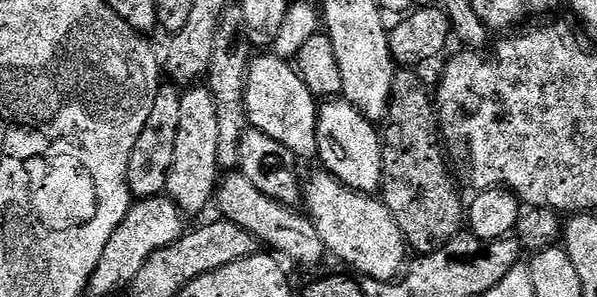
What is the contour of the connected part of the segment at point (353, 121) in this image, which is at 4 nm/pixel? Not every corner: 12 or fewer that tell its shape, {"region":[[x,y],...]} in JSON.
{"region":[[350,102],[319,106],[319,160],[358,193],[384,184],[377,126]]}

